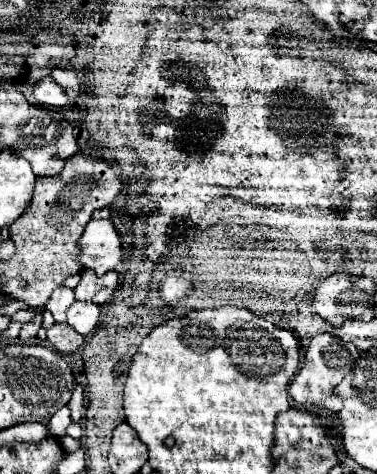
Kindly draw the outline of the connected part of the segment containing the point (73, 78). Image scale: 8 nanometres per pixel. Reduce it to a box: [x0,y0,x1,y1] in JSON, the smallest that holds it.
[50,68,81,108]

